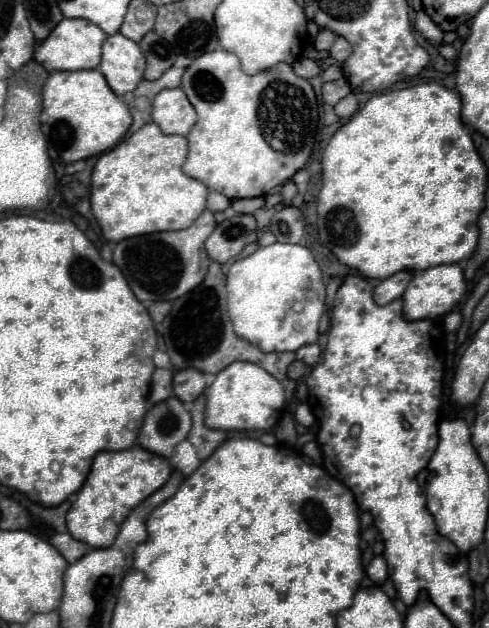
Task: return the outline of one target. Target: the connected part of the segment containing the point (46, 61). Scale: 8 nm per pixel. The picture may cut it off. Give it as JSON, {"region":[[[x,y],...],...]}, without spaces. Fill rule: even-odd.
{"region":[[[63,18],[55,26],[55,30],[49,34],[49,38],[45,42],[35,44],[35,60],[43,68],[47,68],[49,72],[97,68],[101,64],[101,46],[103,46],[105,38],[107,38],[107,34],[97,24],[93,24],[93,22]]]}

